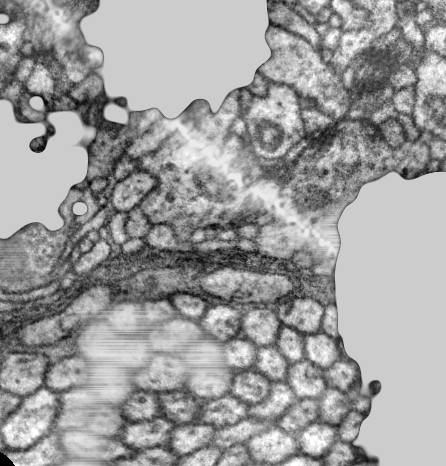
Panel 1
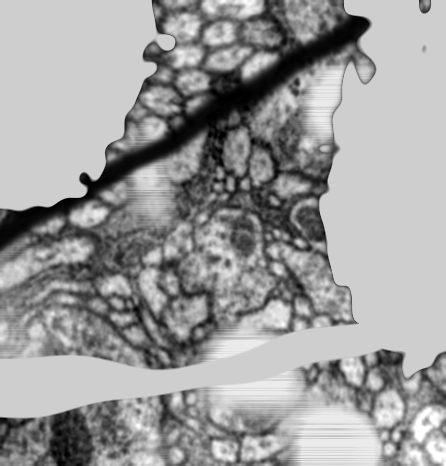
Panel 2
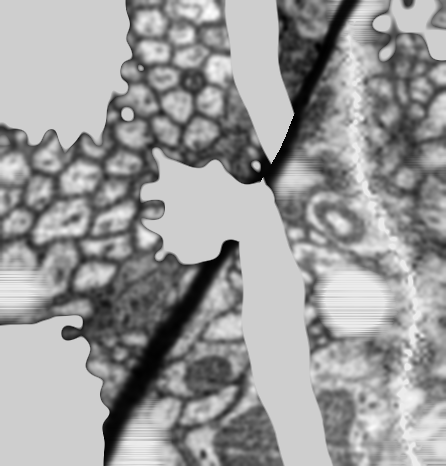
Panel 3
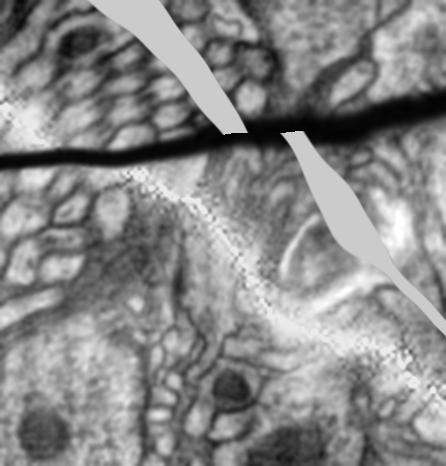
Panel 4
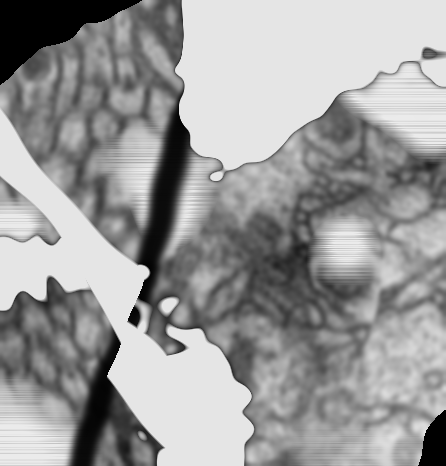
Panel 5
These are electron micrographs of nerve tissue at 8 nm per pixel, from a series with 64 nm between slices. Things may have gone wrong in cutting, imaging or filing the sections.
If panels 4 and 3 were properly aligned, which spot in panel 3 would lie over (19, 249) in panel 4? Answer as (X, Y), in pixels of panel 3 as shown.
(47, 261)

